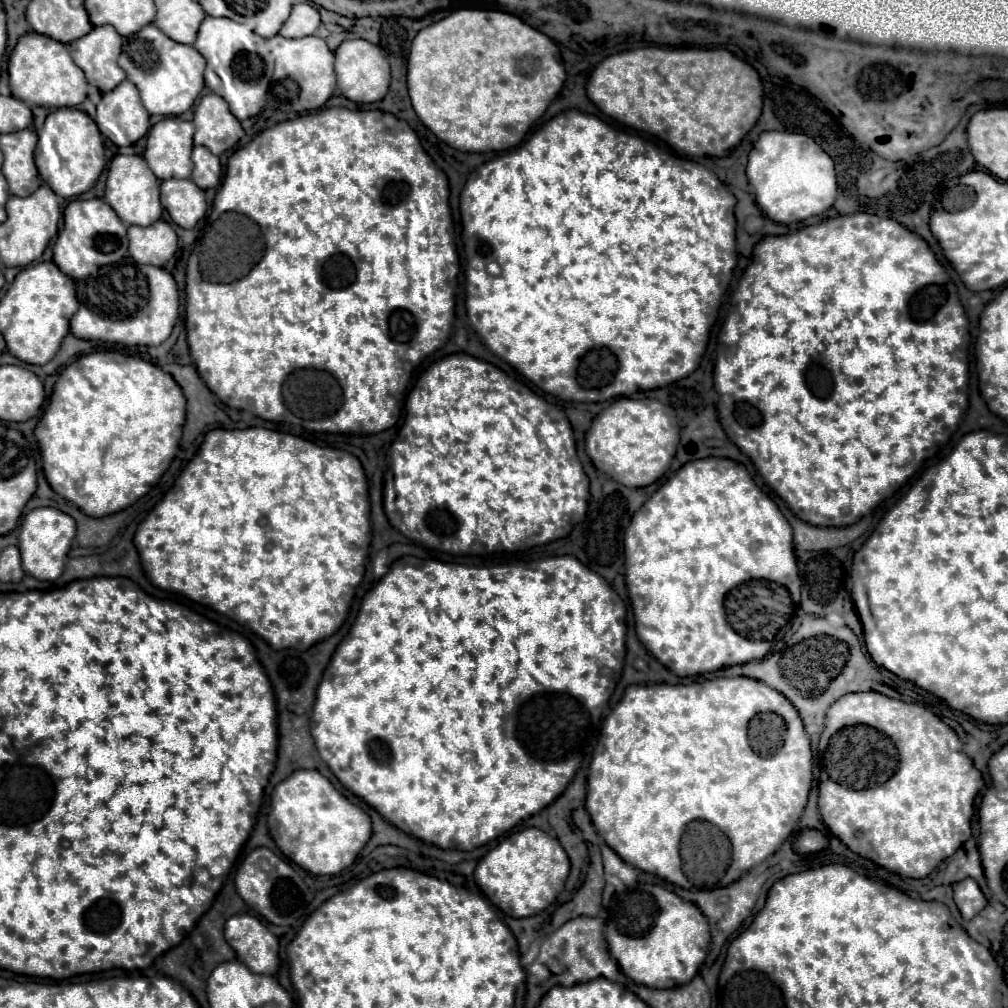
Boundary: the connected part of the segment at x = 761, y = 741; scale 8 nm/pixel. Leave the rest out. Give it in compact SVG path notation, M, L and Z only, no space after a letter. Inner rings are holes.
M718 677L718 679L690 683L690 685L666 685L666 683L630 685L626 689L622 701L616 705L616 709L604 719L600 741L594 751L594 757L590 763L590 773L588 773L586 811L588 811L596 831L608 843L608 847L614 849L618 853L618 857L624 859L628 865L642 869L646 873L658 875L684 889L692 889L692 885L698 889L716 889L716 887L724 887L724 877L726 877L728 869L730 869L730 873L734 873L734 877L750 871L752 867L756 867L758 863L768 859L792 835L792 831L806 807L806 801L808 801L808 793L810 793L810 785L813 781L812 769L810 739L808 739L808 733L804 731L798 711L782 693L764 685L762 681L756 681L750 677ZM772 749L780 749L780 753L776 757L768 757L768 753L772 753Z

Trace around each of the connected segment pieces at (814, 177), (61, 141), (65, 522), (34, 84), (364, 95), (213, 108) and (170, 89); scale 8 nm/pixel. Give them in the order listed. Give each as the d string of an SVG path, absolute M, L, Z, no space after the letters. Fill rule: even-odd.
M764 131L748 153L748 183L754 187L756 203L776 223L794 223L820 215L832 207L838 195L832 157L808 135Z
M58 109L46 117L44 127L37 131L36 165L40 177L52 191L64 199L90 191L104 169L104 143L96 123L80 109Z
M52 507L32 509L24 517L20 525L20 535L18 535L18 549L20 549L20 557L22 557L22 565L26 573L30 573L32 577L40 581L52 581L60 577L60 573L64 571L66 555L68 555L74 535L76 535L76 523L70 515Z
M28 33L18 39L8 61L8 75L12 95L30 105L40 105L48 109L76 107L86 99L88 93L86 77L82 69L72 61L68 47L40 33Z
M352 39L344 41L336 49L336 75L338 75L338 89L344 97L348 97L354 103L374 103L384 99L390 85L390 65L388 59L382 55L382 51L364 41L364 39Z
M208 93L200 99L192 123L196 127L194 145L204 145L214 155L232 149L244 137L240 121L232 117L228 103L216 93Z
M146 25L124 39L118 65L138 87L142 105L150 115L182 115L194 105L196 97L204 89L204 57L200 57L192 45L172 41L156 25Z

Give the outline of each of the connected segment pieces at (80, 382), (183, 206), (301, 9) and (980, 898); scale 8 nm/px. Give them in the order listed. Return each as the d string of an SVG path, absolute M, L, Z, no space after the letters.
M94 351L82 355L82 357L80 356L60 373L60 377L58 377L58 381L54 385L54 393L50 397L50 403L44 409L44 415L42 415L40 423L36 425L34 435L36 435L40 451L42 451L42 467L44 467L44 475L48 479L50 487L60 497L64 497L64 499L72 501L74 505L78 505L86 515L90 515L90 517L106 517L106 515L112 515L112 513L118 513L118 511L130 507L142 495L146 495L152 485L156 485L160 481L160 477L166 473L166 469L170 467L170 463L172 463L172 459L176 455L176 449L178 449L178 443L180 443L180 437L182 437L184 421L186 421L186 399L184 399L180 387L176 385L176 381L168 373L164 373L162 369L158 369L156 365L152 365L152 363L148 363L144 359L128 357L128 355L118 351Z
M168 179L160 185L160 201L172 221L184 229L192 229L206 215L204 191L190 179Z
M298 3L292 7L290 17L286 19L286 23L280 29L282 37L308 37L314 35L314 31L320 25L320 13L308 5L308 3Z
M968 877L968 879L960 881L960 883L954 883L954 903L956 903L960 915L968 921L968 919L972 919L974 915L978 915L984 909L986 897L980 891L978 883Z

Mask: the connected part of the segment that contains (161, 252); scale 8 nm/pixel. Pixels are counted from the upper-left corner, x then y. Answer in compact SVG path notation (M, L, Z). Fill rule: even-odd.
M156 221L150 227L128 227L130 255L136 263L164 267L178 249L174 229L166 221Z

